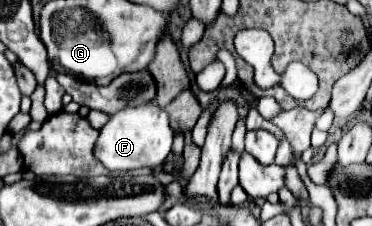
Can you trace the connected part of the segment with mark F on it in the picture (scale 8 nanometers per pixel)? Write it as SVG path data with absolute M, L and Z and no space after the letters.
M147 101L141 105L129 105L111 115L111 119L101 129L93 153L109 171L129 171L139 167L153 169L161 167L167 161L171 145L173 145L173 131L169 115L155 101Z

